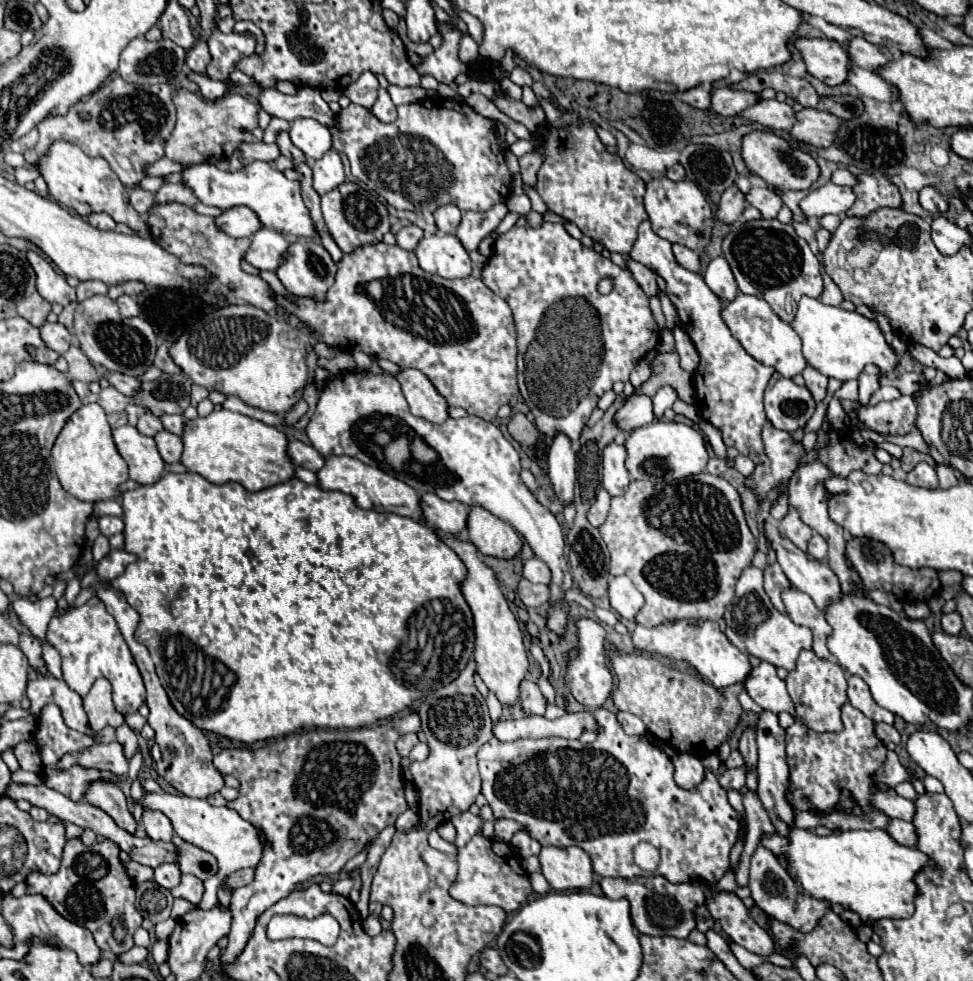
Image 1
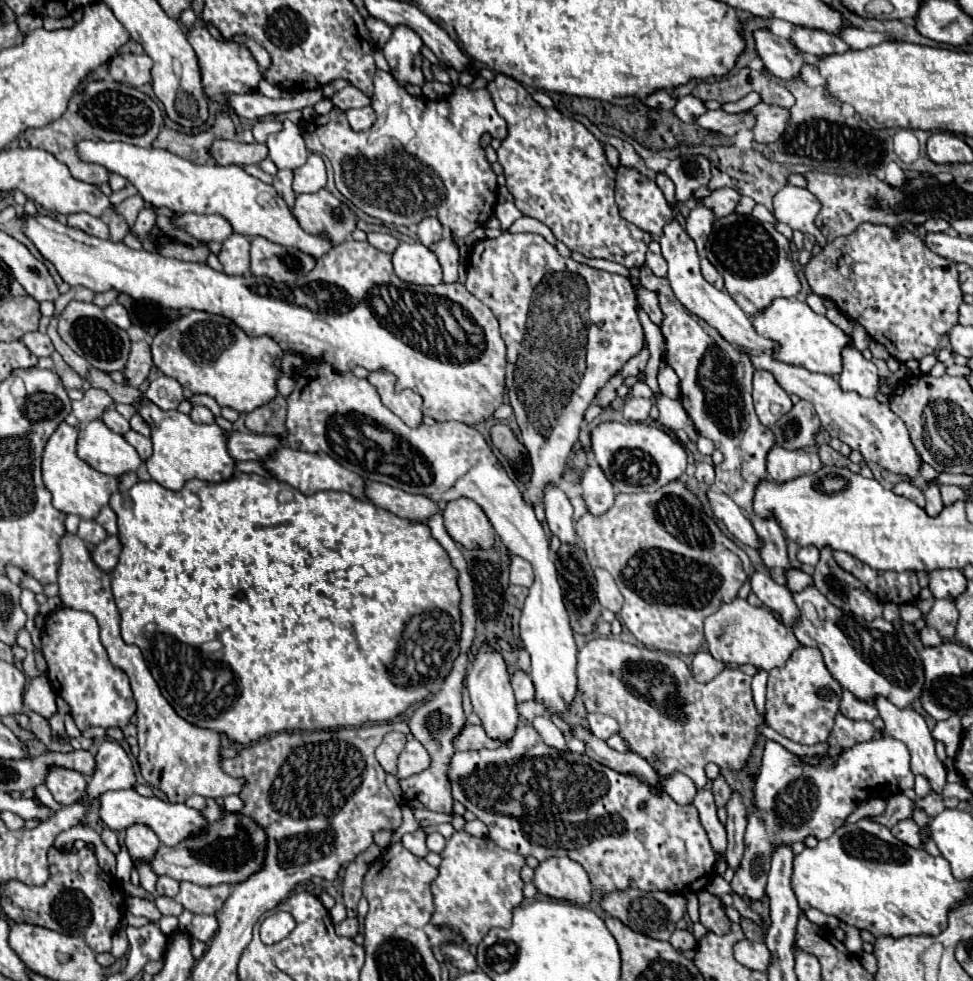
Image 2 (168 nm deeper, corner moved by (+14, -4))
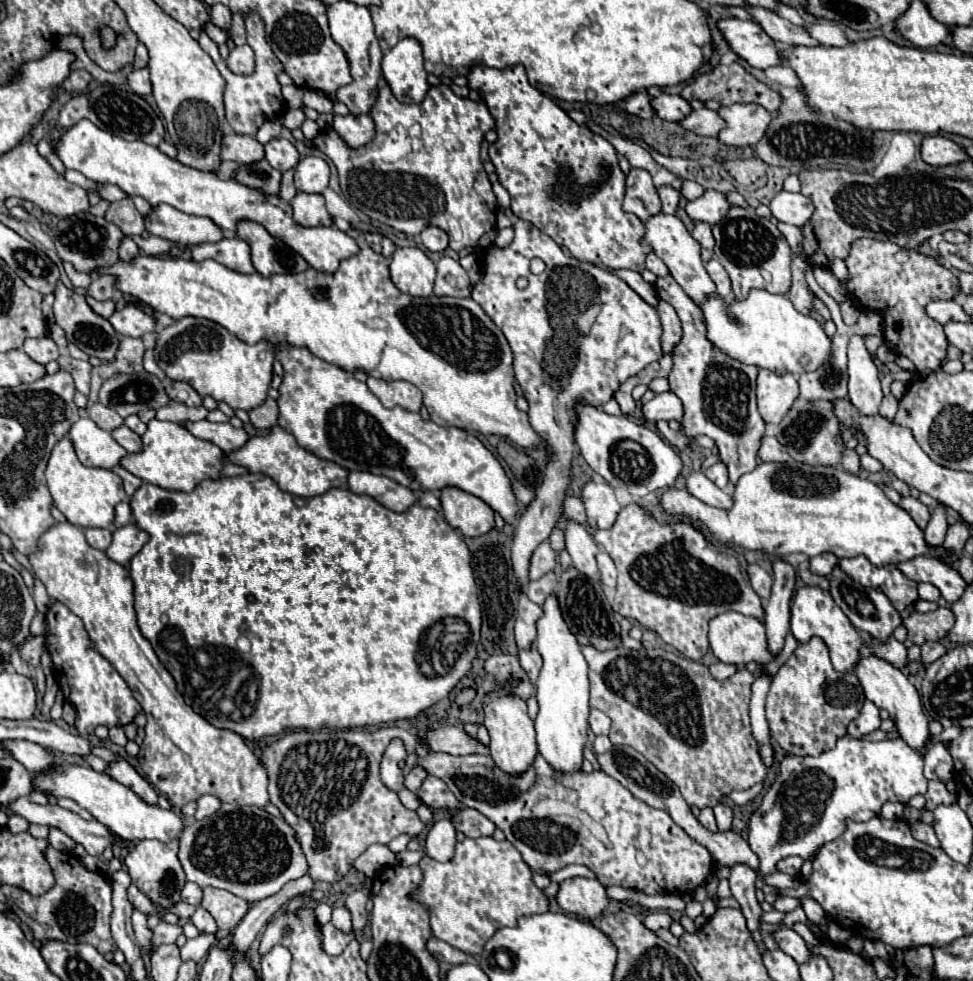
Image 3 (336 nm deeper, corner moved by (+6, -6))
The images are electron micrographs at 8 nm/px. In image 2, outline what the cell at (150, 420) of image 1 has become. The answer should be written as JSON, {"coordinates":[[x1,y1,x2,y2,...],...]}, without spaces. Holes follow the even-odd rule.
{"coordinates":[[108,408,104,414,102,414,102,422,116,434,126,434,130,430,130,424,124,416,120,416,114,408]]}

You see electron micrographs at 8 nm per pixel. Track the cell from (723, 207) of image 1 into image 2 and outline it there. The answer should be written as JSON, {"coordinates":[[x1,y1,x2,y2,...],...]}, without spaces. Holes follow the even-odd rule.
{"coordinates":[[700,204,686,218,686,232,696,242,700,256,704,256,704,244,706,244,706,238,710,234,712,222,714,222,714,214,710,212,710,208,702,208]]}

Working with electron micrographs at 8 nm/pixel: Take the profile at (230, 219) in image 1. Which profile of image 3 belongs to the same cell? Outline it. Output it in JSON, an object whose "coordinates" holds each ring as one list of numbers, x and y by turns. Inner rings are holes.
{"coordinates":[[156,206,154,212,144,218,146,230,152,236,160,236,166,240,178,242,182,248,202,244,202,242,218,242,224,238,224,232,210,222,210,218,184,214,174,210,174,206]]}

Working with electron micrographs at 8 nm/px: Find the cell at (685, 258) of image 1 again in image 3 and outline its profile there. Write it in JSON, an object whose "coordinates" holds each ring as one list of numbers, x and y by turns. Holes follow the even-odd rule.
{"coordinates":[[654,252,646,256,646,268,648,268,650,272,654,272,656,276,666,276,666,274,668,274,666,264,664,264,664,262,654,254]]}

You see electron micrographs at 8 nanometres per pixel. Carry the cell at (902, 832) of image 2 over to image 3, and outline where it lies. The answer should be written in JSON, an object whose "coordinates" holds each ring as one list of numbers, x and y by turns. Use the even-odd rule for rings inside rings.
{"coordinates":[[914,822,914,824,910,826,910,830,912,830,914,838,918,838,920,842,926,842,926,844,930,844,930,846,940,846,940,842,938,842,932,826,928,826,928,824,924,824,924,822]]}

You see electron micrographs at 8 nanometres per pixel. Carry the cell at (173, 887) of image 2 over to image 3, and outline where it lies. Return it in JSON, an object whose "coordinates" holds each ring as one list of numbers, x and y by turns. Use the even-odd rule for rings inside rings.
{"coordinates":[[186,882,186,886,182,888,182,900,196,906,202,900,202,888,194,882]]}

